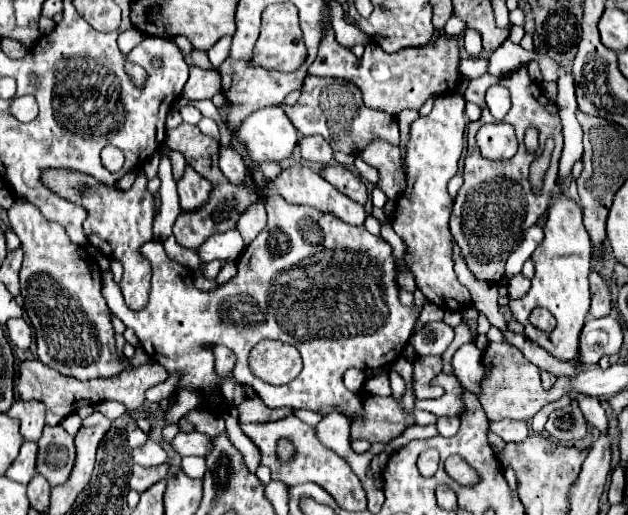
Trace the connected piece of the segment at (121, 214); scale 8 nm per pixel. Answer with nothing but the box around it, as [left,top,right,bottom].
[46,169,154,310]

